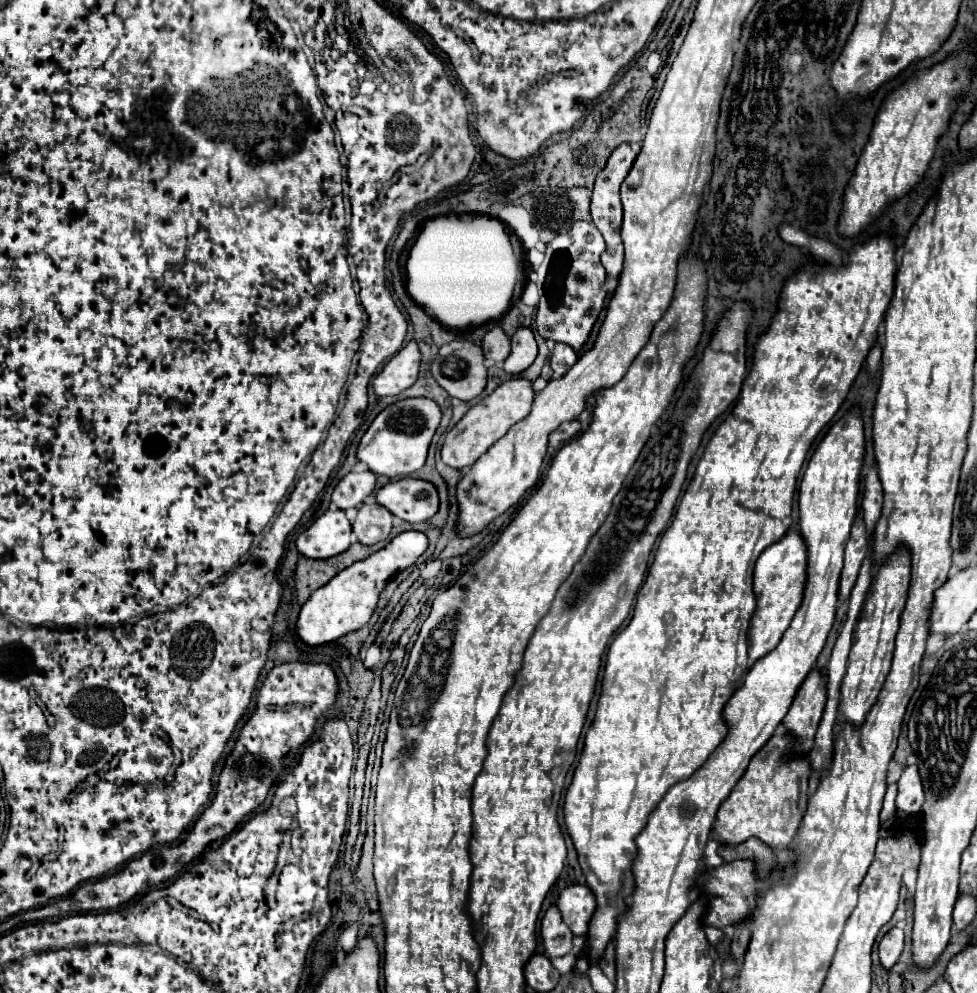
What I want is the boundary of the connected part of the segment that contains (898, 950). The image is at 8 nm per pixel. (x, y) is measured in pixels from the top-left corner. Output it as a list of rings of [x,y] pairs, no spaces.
[[[892,928],[892,930],[880,940],[878,952],[880,952],[880,962],[882,962],[882,966],[884,966],[886,970],[892,968],[892,964],[896,964],[896,960],[898,960],[900,954],[902,954],[902,948],[904,948],[904,930],[902,930],[902,928]]]

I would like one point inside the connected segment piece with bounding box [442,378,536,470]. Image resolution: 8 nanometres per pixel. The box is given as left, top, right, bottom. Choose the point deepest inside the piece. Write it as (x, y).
(485, 423)

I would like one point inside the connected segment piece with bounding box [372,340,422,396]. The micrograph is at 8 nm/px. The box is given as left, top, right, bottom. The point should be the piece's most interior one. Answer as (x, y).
(401, 372)

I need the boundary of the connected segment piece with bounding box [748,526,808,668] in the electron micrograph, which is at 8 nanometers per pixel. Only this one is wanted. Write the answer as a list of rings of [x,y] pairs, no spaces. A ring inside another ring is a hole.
[[[794,526],[790,528],[782,540],[776,544],[768,546],[762,554],[760,560],[756,562],[754,568],[754,592],[756,592],[756,612],[750,624],[750,640],[748,640],[748,666],[768,654],[770,650],[776,648],[776,644],[782,638],[782,632],[790,626],[796,610],[802,604],[804,588],[806,588],[806,578],[808,578],[808,546],[800,536],[800,528]]]

